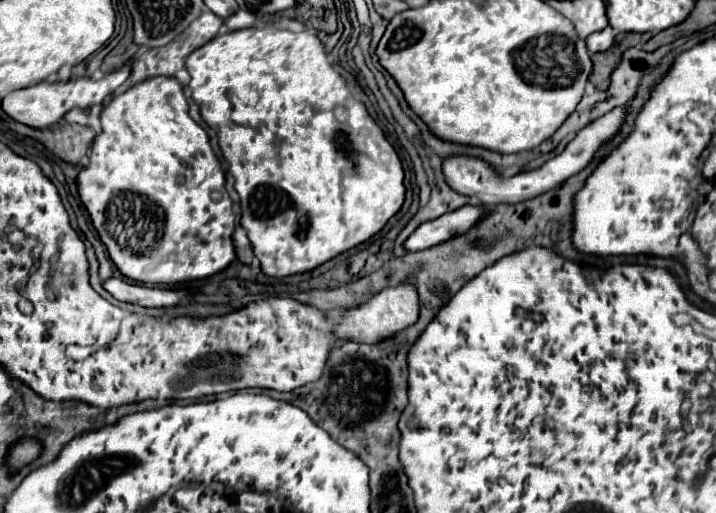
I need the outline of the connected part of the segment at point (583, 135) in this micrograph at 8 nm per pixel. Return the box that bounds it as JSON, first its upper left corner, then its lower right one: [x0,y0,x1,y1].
[442,107,626,205]

